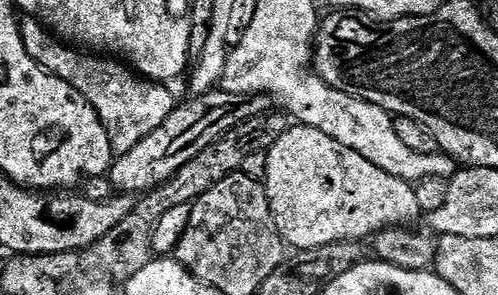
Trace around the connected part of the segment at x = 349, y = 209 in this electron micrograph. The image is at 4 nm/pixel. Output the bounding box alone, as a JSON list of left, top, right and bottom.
[263,126,422,250]

